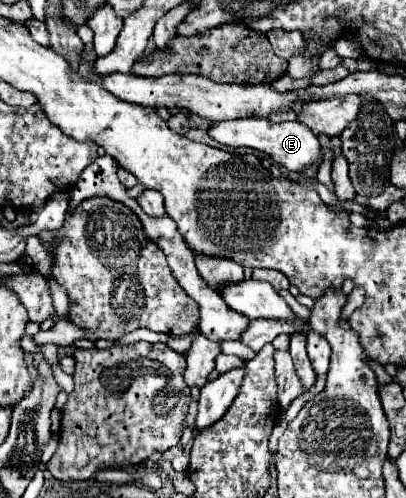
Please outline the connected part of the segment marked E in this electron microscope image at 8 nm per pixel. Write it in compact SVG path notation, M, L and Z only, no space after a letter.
M237 118L237 120L227 120L227 122L215 122L209 128L209 134L213 140L225 146L233 146L233 148L245 146L245 148L261 150L291 172L303 172L305 168L315 166L321 160L319 138L301 122L273 124L269 118Z

